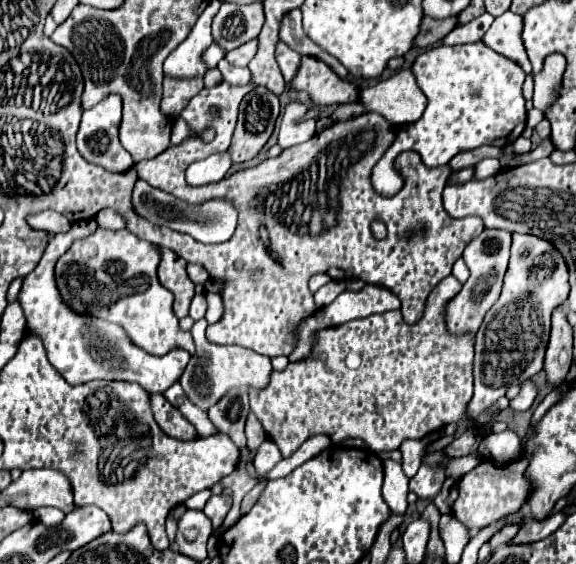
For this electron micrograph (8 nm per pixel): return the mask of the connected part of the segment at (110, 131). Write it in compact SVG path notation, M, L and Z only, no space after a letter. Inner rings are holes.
M109 95L107 99L97 103L93 109L83 111L83 119L81 119L79 133L77 133L79 153L87 161L105 167L111 173L121 173L121 171L127 171L129 167L133 167L131 155L119 143L119 135L117 135L119 123L121 123L121 97L119 95Z

